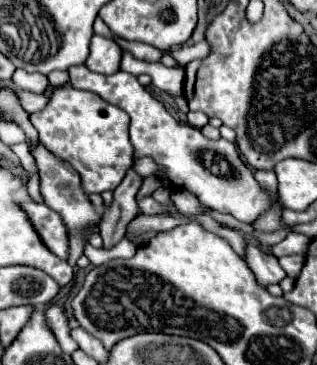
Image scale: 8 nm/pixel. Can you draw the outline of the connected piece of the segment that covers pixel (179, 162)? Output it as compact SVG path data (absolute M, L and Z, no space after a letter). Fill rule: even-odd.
M72 66L68 74L74 88L94 92L108 104L122 108L130 116L130 142L134 146L134 156L152 156L156 162L164 164L172 184L176 188L190 190L200 204L232 214L246 224L254 224L256 218L278 204L278 200L256 182L252 170L242 162L236 144L222 138L212 142L204 138L198 128L176 122L170 112L136 80L136 76L122 70L112 76L100 76L86 66Z

